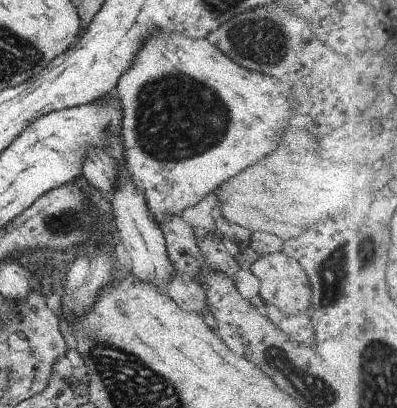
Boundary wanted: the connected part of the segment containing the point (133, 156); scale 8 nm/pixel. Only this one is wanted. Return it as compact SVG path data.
M154 33L148 39L144 39L132 59L132 63L128 65L128 69L120 75L116 83L116 99L121 104L121 139L122 147L124 147L124 167L128 167L128 175L134 183L134 187L138 191L142 191L144 195L144 203L150 211L150 215L154 217L156 223L164 221L168 215L178 215L186 209L186 207L194 207L196 203L204 197L213 193L220 183L224 183L226 179L234 177L238 171L246 169L248 165L254 165L256 161L260 161L262 157L266 157L268 153L272 153L278 143L280 143L280 133L286 131L288 127L288 119L290 119L290 103L286 97L288 91L288 83L278 83L276 79L268 77L268 75L260 75L254 71L246 71L240 65L230 61L216 47L208 43L206 38L190 39L184 37L180 33Z

